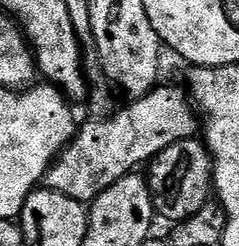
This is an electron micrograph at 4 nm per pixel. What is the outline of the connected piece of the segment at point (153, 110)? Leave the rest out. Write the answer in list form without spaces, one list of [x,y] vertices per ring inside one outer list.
[[[157,84],[145,97],[128,103],[132,105],[126,106],[124,110],[121,108],[115,115],[92,119],[96,121],[88,121],[85,125],[83,122],[77,128],[71,144],[48,170],[47,188],[75,201],[91,203],[98,195],[102,195],[102,191],[106,191],[106,187],[114,187],[118,179],[155,161],[158,154],[166,151],[166,147],[193,140],[199,134],[196,133],[199,129],[201,132],[202,121],[189,90],[164,84]]]

